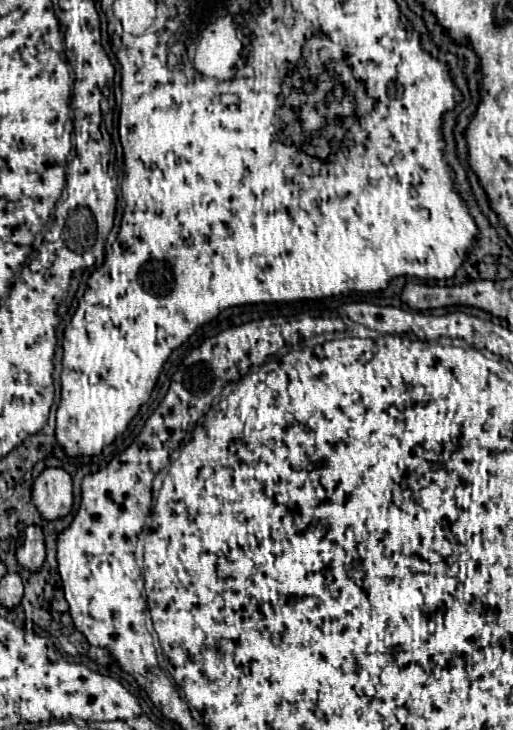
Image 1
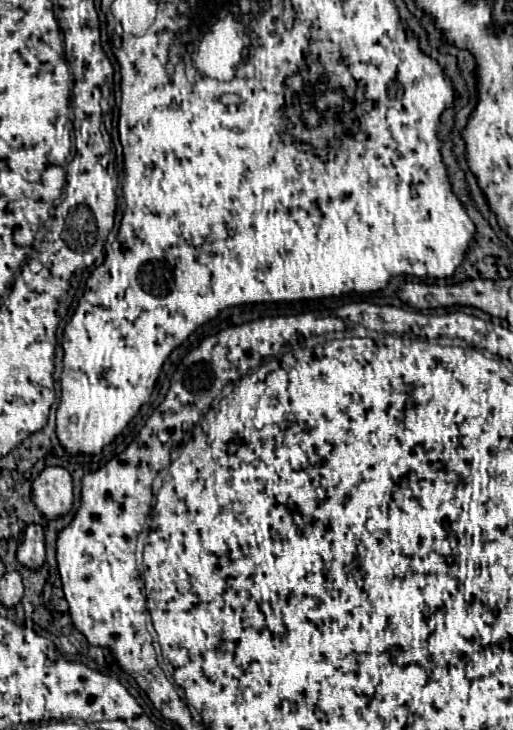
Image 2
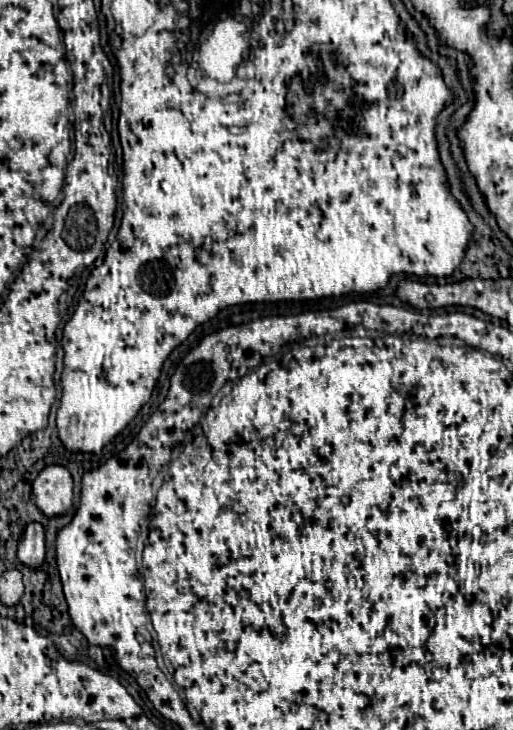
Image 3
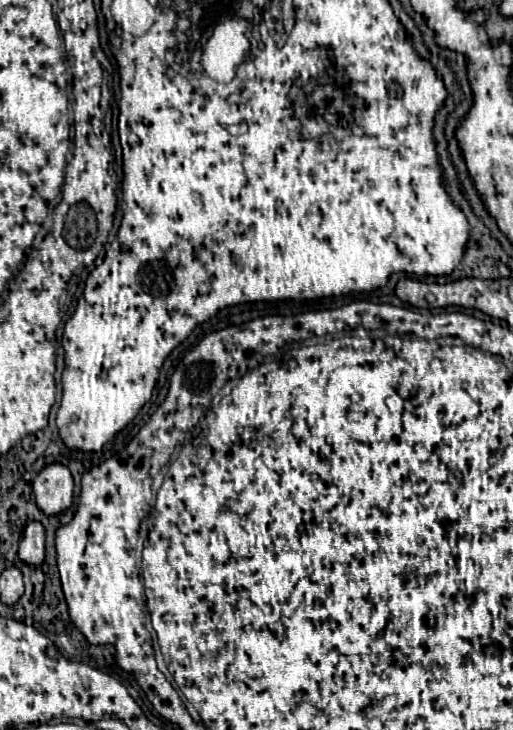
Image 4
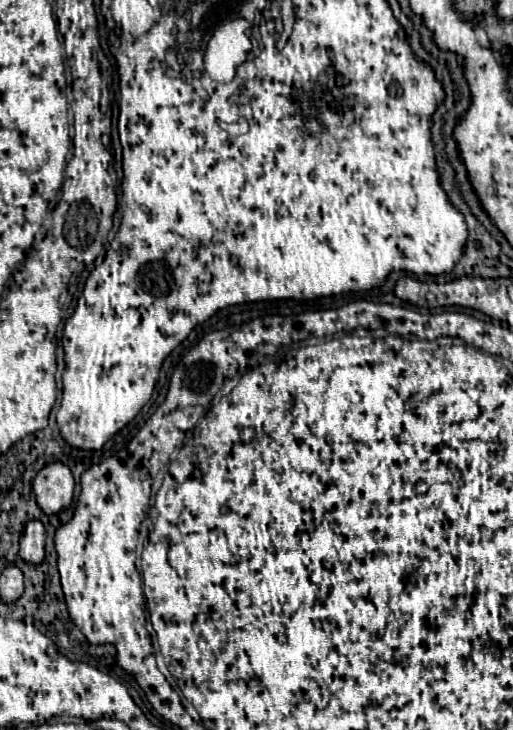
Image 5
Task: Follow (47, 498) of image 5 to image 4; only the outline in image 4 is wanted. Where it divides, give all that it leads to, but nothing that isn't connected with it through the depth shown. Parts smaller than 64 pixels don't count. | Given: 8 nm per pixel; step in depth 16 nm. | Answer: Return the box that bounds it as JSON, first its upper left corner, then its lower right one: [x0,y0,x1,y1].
[32,464,74,516]

